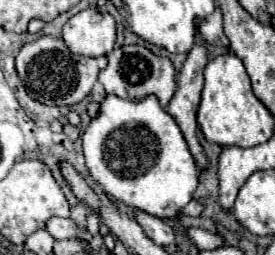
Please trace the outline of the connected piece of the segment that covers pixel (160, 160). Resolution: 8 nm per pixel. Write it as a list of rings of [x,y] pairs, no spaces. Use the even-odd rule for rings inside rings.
[[[108,94],[106,100],[100,104],[100,116],[90,122],[84,136],[84,156],[86,166],[90,170],[90,176],[106,188],[108,194],[112,194],[118,202],[124,202],[130,208],[144,210],[152,216],[161,219],[173,220],[176,224],[176,212],[184,208],[198,186],[198,168],[188,152],[186,140],[176,124],[176,120],[160,106],[160,102],[154,96],[146,96],[144,100],[122,100],[114,94]]]

